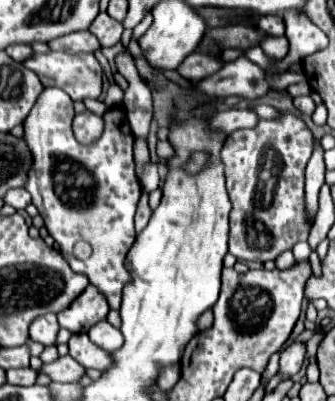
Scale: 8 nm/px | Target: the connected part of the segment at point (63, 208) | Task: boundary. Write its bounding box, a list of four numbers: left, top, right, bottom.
[22,88,142,310]

